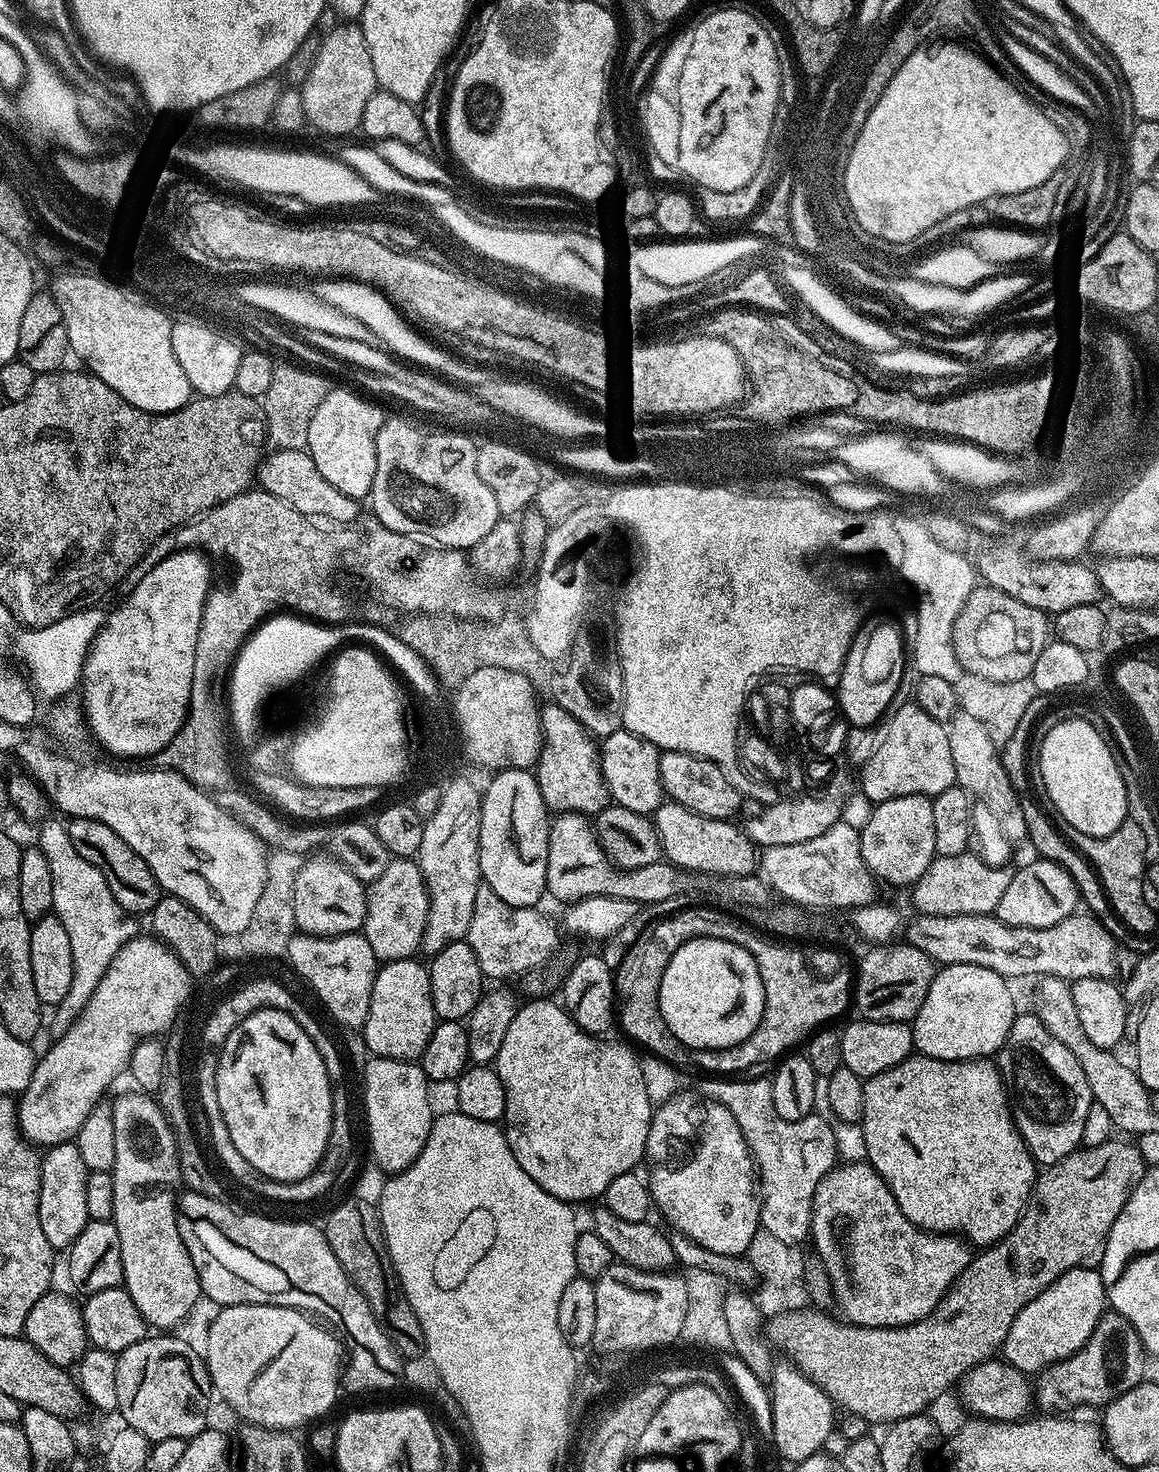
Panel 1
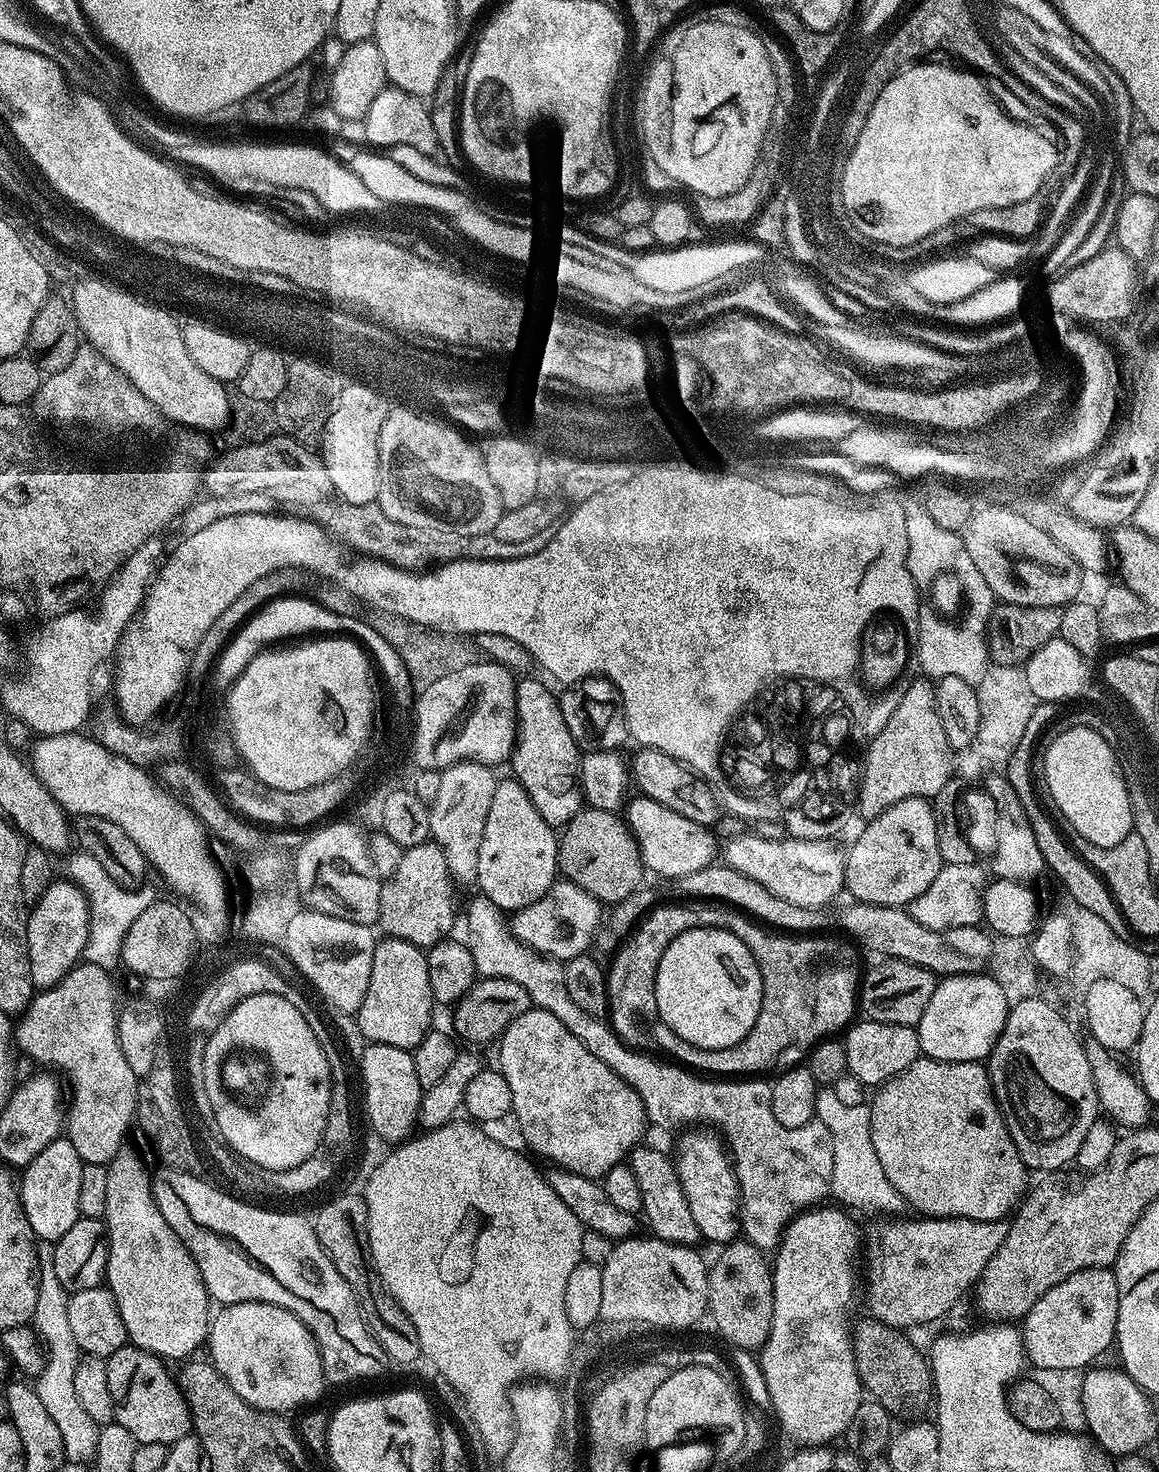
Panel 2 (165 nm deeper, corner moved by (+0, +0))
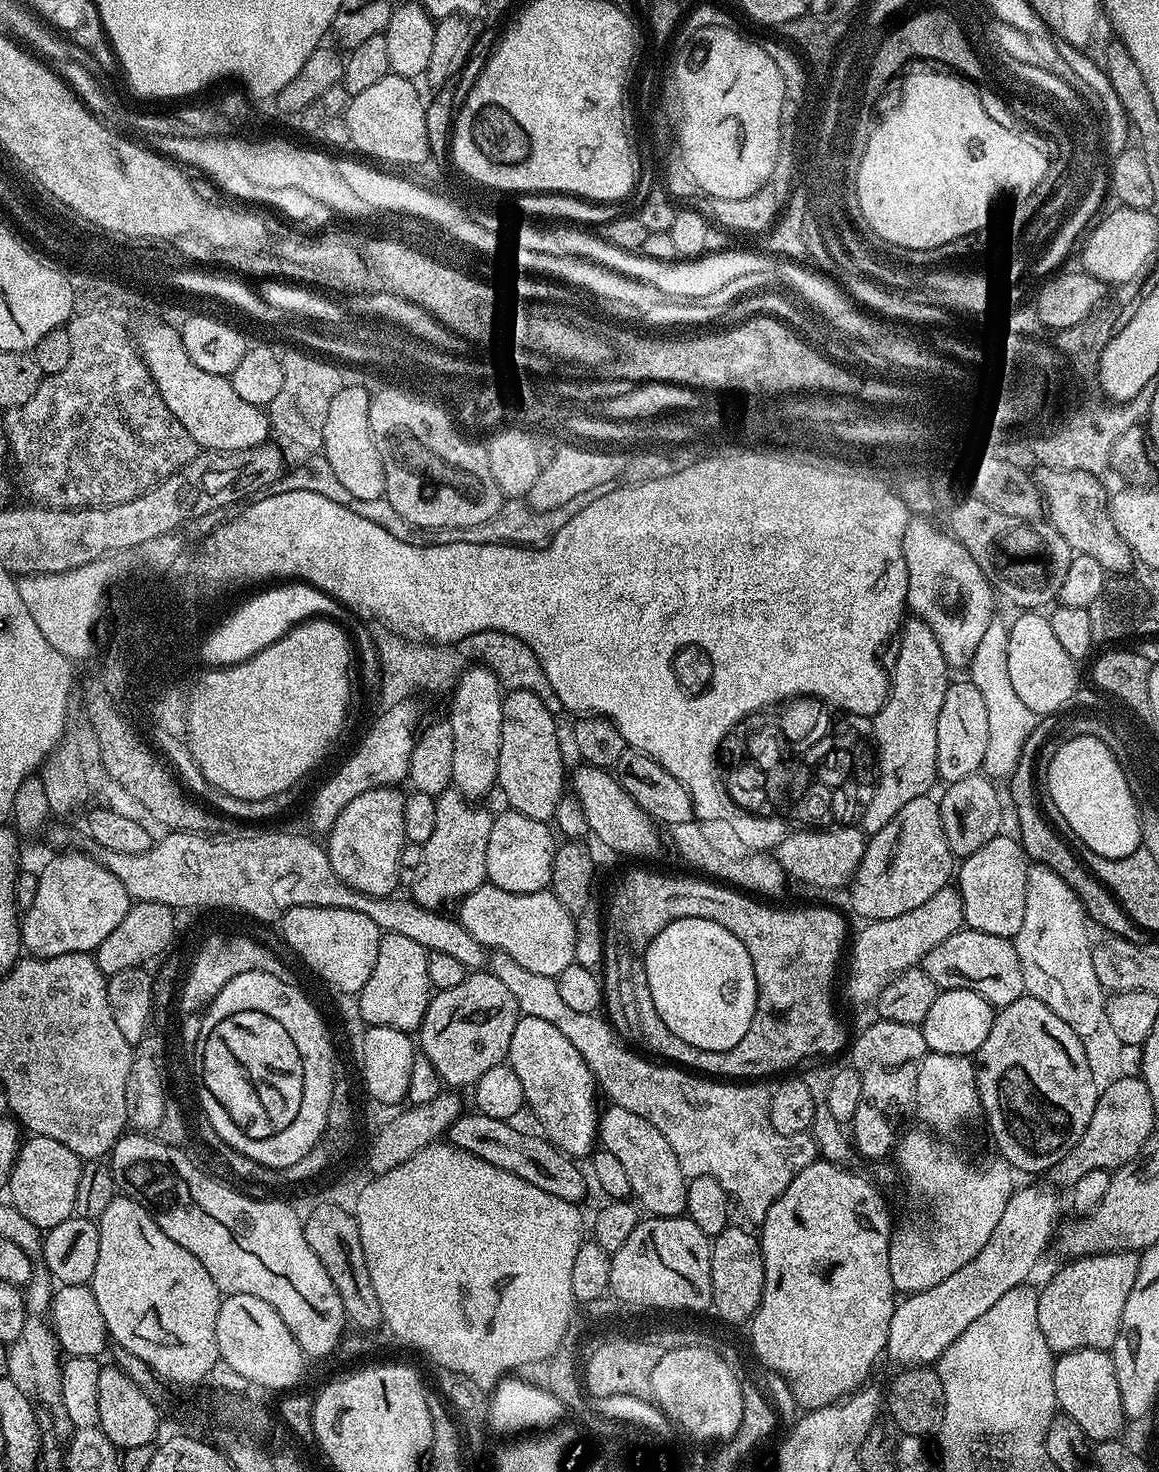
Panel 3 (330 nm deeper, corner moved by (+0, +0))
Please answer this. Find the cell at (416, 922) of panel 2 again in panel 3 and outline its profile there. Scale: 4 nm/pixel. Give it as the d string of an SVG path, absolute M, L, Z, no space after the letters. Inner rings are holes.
M455 787L446 789L436 797L434 834L424 846L424 867L411 885L411 899L424 908L439 909L439 904L459 902L478 890L488 879L486 846L490 842L493 813L475 808L469 797L457 792Z

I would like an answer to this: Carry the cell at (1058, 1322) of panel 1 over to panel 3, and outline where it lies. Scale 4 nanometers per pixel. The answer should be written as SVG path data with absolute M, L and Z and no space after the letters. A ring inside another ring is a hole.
M1103 1252L1097 1256L1081 1256L1067 1261L1061 1272L1052 1276L1052 1281L1043 1289L1039 1289L1038 1326L1042 1326L1042 1334L1046 1334L1046 1342L1053 1353L1073 1352L1079 1348L1111 1349L1118 1338L1118 1330L1122 1322L1122 1310L1126 1310L1126 1298L1130 1290L1134 1290L1134 1278L1140 1269L1140 1256L1135 1252Z

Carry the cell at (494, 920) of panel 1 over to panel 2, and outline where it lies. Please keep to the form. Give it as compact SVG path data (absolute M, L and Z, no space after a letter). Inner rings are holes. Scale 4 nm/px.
M482 894L477 895L477 900L468 904L468 936L466 943L470 954L474 954L474 966L477 973L484 978L506 978L510 982L518 982L522 990L532 999L535 1007L546 1010L574 1034L606 1066L612 1068L614 1074L622 1077L627 1084L642 1098L644 1114L649 1121L656 1124L665 1124L672 1128L675 1124L713 1124L722 1137L727 1151L730 1153L732 1167L736 1174L736 1184L740 1188L740 1227L743 1239L751 1242L761 1250L772 1250L779 1245L784 1230L794 1217L801 1212L817 1205L820 1200L829 1195L831 1175L834 1172L834 1153L831 1145L830 1130L817 1118L811 1120L806 1126L787 1128L774 1118L774 1110L770 1106L772 1085L764 1078L740 1078L735 1082L725 1082L720 1078L705 1078L695 1071L675 1063L659 1064L651 1060L650 1055L641 1054L623 1043L610 1027L607 1019L586 1014L582 1006L577 1006L574 998L570 998L570 990L566 990L566 974L564 964L553 960L551 956L541 956L540 953L526 948L523 943L508 927L505 913L494 902L490 902Z

